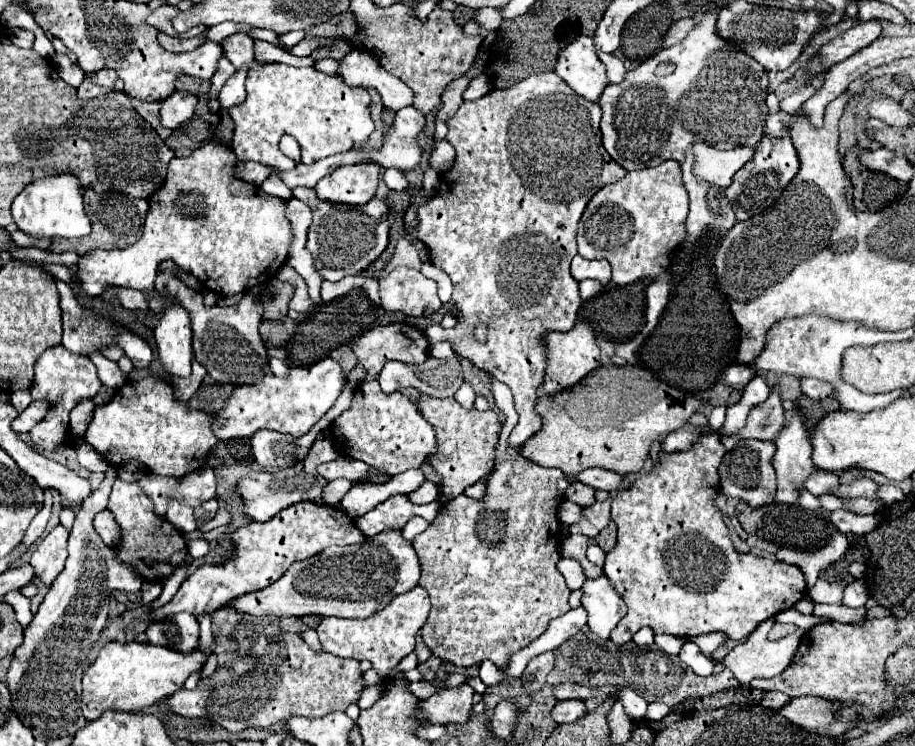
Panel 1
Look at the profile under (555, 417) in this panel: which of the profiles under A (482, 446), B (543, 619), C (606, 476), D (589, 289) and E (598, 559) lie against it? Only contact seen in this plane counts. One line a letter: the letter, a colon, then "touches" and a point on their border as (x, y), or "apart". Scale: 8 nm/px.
A: apart
B: touches (539, 464)
C: touches (597, 467)
D: apart
E: apart

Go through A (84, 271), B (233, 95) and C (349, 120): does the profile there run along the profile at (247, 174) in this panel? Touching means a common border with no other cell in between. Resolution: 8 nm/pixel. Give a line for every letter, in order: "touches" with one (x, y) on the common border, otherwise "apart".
A: touches (241, 178)
B: apart
C: touches (258, 162)

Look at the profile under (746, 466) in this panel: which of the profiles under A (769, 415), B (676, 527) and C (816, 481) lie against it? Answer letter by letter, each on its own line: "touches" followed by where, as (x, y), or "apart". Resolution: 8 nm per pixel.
A: touches (759, 439)
B: touches (719, 474)
C: apart

